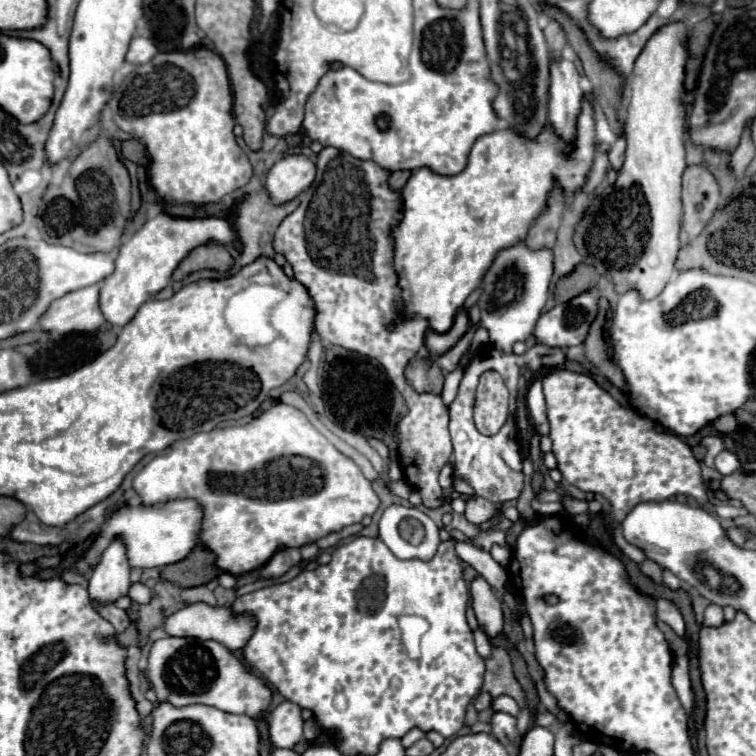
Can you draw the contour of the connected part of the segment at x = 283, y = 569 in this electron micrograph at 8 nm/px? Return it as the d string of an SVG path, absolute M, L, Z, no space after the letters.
M281 549L277 551L271 561L261 569L261 575L259 579L279 579L281 575L285 575L295 563L301 561L301 555L299 555L299 549Z

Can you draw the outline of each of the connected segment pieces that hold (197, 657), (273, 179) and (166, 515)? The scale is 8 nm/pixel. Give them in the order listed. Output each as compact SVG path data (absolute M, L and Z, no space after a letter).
M193 637L157 639L149 649L145 675L157 695L157 705L209 705L227 713L263 717L263 711L271 701L271 691L265 683L249 673L247 667L217 641L201 641Z
M287 155L277 161L267 175L269 199L283 205L299 197L315 179L315 163L305 155Z
M181 499L181 501L167 501L157 505L123 505L121 509L107 515L103 527L99 529L95 541L83 555L83 561L89 569L95 569L103 551L111 545L113 539L121 539L127 549L127 559L133 569L151 569L151 567L165 567L171 563L181 561L189 555L195 547L197 533L201 525L201 511L195 501Z

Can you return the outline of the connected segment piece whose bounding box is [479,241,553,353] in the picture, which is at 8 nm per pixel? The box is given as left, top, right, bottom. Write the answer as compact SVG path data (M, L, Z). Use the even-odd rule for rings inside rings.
M519 241L517 245L513 247L507 247L503 251L497 253L493 265L489 267L489 271L485 273L483 277L483 293L481 293L481 299L485 301L479 301L481 305L481 327L485 327L489 331L489 339L491 339L491 345L503 353L511 353L511 347L513 343L517 341L525 341L529 339L529 335L533 333L533 327L535 327L535 321L539 319L539 313L543 311L545 303L547 303L547 297L549 295L549 281L551 281L551 275L553 275L553 251L547 249L547 247L541 247L541 249L529 249L525 245L525 241ZM511 265L517 265L521 267L521 275L525 275L525 289L523 289L523 295L519 301L515 303L521 303L519 307L517 305L507 305L505 309L499 309L499 311L487 311L487 301L493 293L493 285L497 281L497 277Z

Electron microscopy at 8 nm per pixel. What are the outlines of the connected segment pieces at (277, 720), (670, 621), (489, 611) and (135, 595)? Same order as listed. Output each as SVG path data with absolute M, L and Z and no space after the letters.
M279 703L267 717L269 723L269 743L271 747L293 747L303 739L303 719L301 709L291 703Z
M657 599L655 611L657 611L657 619L667 623L679 637L685 639L685 621L683 621L683 617L675 605L671 605L667 599Z
M477 577L471 583L471 597L473 597L473 609L479 621L479 629L485 631L489 639L497 637L503 631L503 611L499 599L495 597L493 589L483 577Z
M135 583L135 585L131 585L129 597L135 603L147 603L149 601L149 587L147 585L141 585L141 583Z

